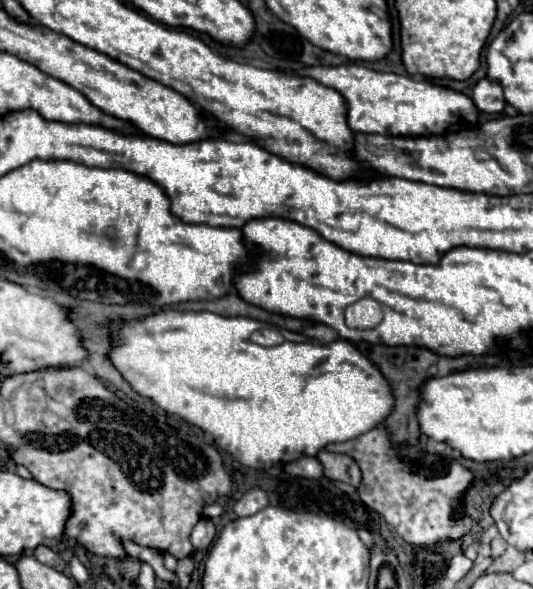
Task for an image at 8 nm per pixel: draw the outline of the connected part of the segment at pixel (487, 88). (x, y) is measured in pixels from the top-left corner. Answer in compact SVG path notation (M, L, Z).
M488 77L480 79L472 91L472 99L476 101L476 107L484 113L502 113L504 111L504 91L498 81L492 81Z

